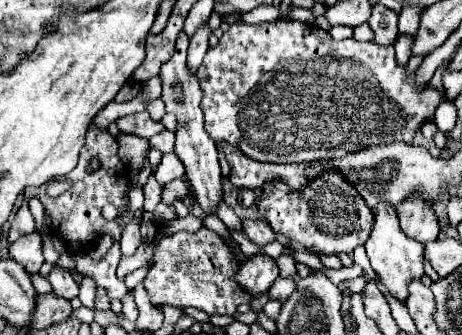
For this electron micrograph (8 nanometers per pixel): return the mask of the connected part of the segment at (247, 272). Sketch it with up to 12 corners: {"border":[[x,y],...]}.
{"border":[[253,255],[241,263],[237,283],[263,293],[279,277],[273,257]]}

